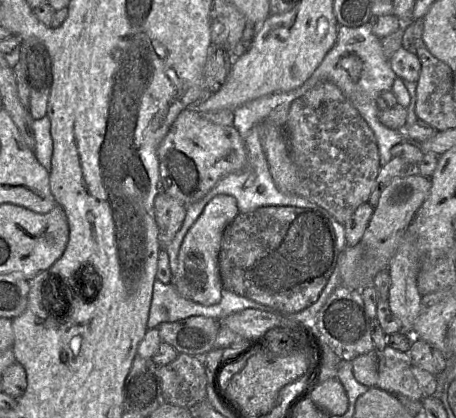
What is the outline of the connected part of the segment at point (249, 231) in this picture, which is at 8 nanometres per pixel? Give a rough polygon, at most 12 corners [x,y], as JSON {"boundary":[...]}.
{"boundary":[[320,207],[239,212],[223,288],[284,315],[319,299],[341,251]]}

